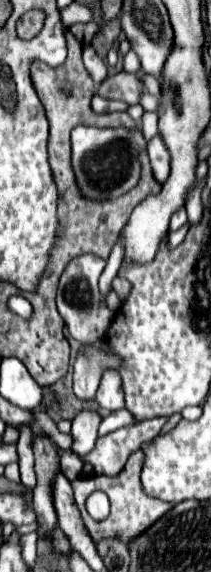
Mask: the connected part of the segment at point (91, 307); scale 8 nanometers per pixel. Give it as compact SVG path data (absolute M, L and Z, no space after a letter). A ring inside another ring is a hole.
M80 255L76 257L66 269L64 275L60 277L60 287L58 287L58 313L64 319L64 325L68 327L72 339L80 343L92 343L102 339L106 325L112 321L112 311L104 309L100 303L100 289L98 289L98 277L104 269L106 261L96 257L96 255Z

